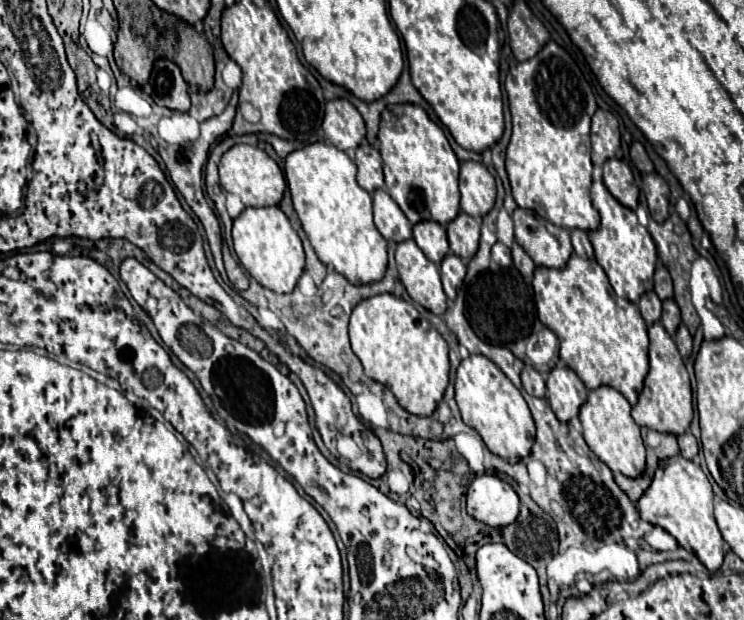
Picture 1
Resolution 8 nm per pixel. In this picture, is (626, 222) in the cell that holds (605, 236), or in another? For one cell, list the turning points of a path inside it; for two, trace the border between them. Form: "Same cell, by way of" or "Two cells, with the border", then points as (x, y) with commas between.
Same cell, by way of (613, 246)

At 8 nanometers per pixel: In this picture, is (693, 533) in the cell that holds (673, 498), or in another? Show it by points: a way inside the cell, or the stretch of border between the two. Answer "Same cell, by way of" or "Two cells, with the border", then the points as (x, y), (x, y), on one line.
Same cell, by way of (682, 520)

